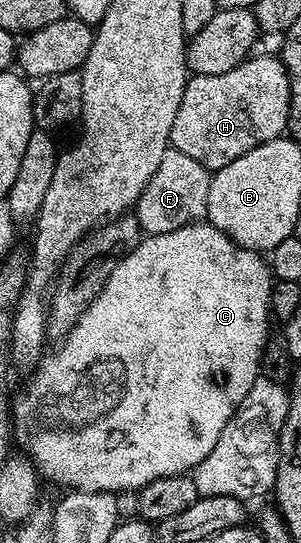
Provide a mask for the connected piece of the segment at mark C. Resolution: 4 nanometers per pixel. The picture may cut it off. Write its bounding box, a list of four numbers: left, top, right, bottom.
[27,220,274,494]

